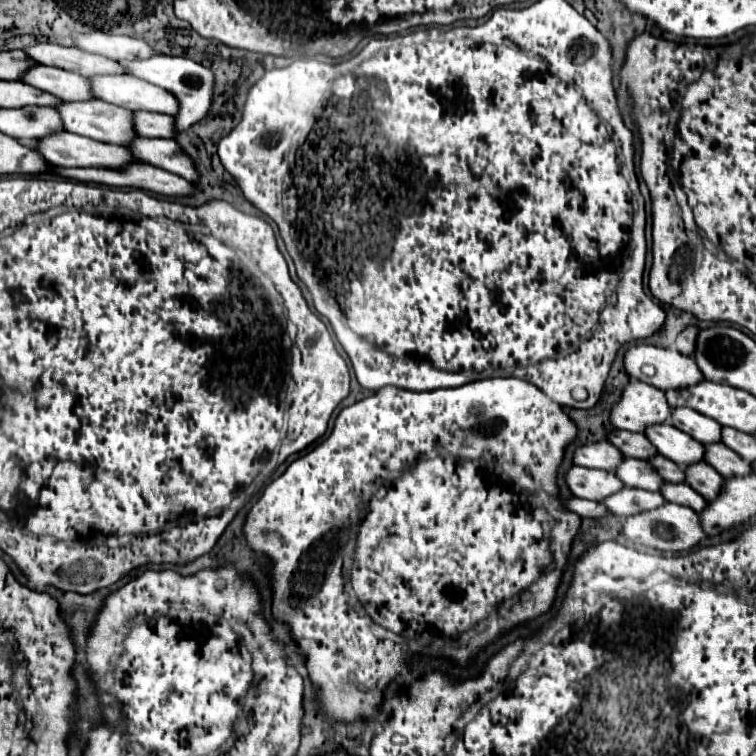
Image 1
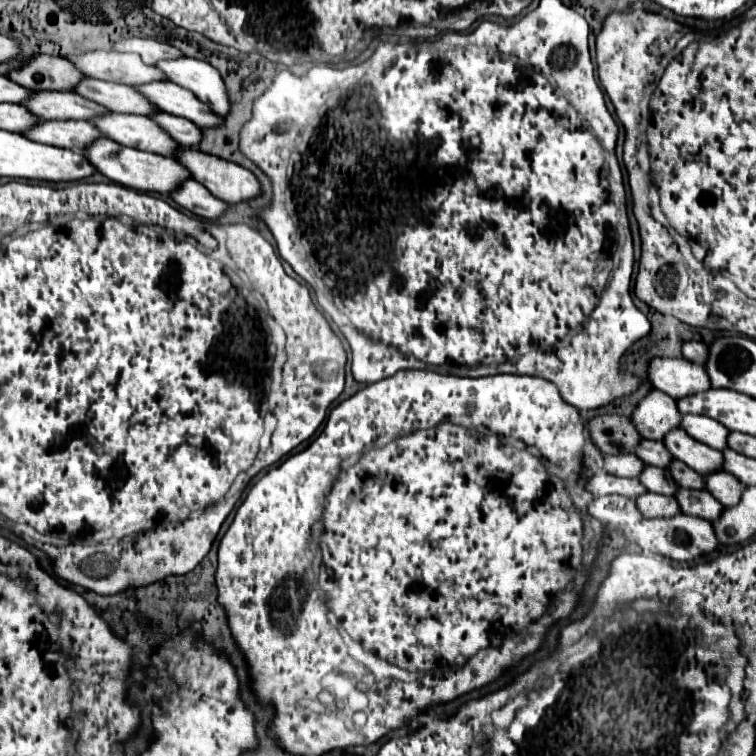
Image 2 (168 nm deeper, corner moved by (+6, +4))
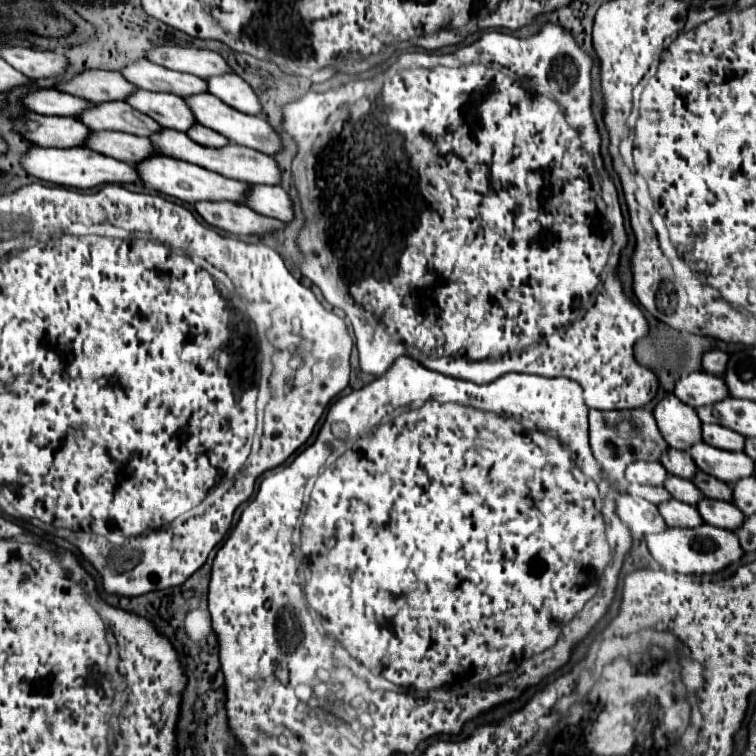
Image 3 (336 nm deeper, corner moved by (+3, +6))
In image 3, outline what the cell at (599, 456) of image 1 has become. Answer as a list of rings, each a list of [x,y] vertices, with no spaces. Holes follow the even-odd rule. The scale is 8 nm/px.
[[[633,462],[627,466],[627,482],[645,486],[663,486],[669,472],[661,462]]]

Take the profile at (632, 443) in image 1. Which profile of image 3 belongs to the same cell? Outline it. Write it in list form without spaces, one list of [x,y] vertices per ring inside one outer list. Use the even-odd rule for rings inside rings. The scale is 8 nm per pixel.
[[[669,448],[663,454],[661,464],[667,468],[669,474],[679,476],[679,478],[685,478],[685,480],[691,480],[691,476],[695,476],[695,472],[699,470],[687,452],[673,450],[673,448]]]

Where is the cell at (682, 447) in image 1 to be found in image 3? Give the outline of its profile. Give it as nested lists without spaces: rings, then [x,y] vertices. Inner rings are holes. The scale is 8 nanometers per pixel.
[[[699,442],[699,444],[691,446],[689,454],[695,460],[695,464],[699,466],[699,470],[703,470],[709,476],[715,476],[727,484],[753,476],[753,472],[755,472],[755,462],[745,452],[719,450],[715,446]]]

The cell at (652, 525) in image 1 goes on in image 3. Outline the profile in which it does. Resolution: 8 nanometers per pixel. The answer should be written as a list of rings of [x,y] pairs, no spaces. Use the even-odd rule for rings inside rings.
[[[703,524],[699,528],[667,528],[661,534],[649,536],[647,546],[655,562],[667,572],[679,572],[679,574],[713,574],[729,564],[735,564],[743,550],[739,548],[739,540],[735,540],[735,532],[715,528],[711,524]]]

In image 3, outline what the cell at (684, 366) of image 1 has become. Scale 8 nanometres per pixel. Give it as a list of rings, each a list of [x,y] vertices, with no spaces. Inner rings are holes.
[[[699,370],[691,372],[689,376],[681,376],[681,380],[675,386],[675,396],[681,402],[691,404],[691,408],[699,408],[703,404],[715,404],[727,398],[729,392],[721,376],[711,376]]]

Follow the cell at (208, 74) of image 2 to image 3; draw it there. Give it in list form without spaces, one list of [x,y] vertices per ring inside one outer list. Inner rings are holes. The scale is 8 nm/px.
[[[237,74],[213,76],[207,80],[207,84],[209,84],[209,92],[213,96],[221,98],[231,108],[245,112],[245,114],[261,114],[259,96],[241,76],[237,76]]]

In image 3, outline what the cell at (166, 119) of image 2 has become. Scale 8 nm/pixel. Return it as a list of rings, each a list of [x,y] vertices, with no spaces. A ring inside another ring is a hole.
[[[195,124],[195,126],[187,132],[187,136],[191,136],[191,140],[195,140],[197,144],[211,146],[211,148],[221,148],[221,146],[225,146],[225,144],[229,142],[225,136],[217,134],[217,132],[211,130],[211,128],[205,128],[205,126],[201,126],[201,124]]]

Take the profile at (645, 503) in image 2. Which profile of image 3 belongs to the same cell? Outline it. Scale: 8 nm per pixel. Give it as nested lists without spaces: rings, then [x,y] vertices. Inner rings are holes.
[[[669,500],[669,502],[661,504],[659,512],[665,518],[667,526],[671,526],[671,528],[677,528],[677,526],[697,528],[699,524],[703,524],[703,518],[699,516],[699,512],[695,512],[695,506],[689,506],[679,500]]]

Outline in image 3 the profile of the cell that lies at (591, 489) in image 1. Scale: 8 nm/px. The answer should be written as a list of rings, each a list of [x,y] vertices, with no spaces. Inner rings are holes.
[[[635,486],[633,492],[653,504],[663,504],[663,500],[671,500],[671,494],[665,488],[657,488],[657,486]]]

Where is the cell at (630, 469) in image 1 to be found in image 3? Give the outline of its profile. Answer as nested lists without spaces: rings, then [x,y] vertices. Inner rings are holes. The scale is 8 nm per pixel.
[[[669,476],[665,482],[665,488],[671,492],[671,496],[675,500],[681,500],[685,504],[699,504],[699,500],[703,498],[703,494],[699,492],[699,488],[695,488],[695,484],[691,484],[691,480],[683,480],[679,476]]]

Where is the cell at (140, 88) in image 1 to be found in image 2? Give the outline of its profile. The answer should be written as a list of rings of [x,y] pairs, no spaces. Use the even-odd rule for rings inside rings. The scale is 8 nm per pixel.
[[[168,80],[162,82],[150,82],[134,86],[152,106],[156,106],[162,112],[188,118],[198,128],[210,128],[218,126],[222,122],[220,116],[216,116],[206,104],[202,104],[194,94],[180,88],[178,84],[172,84]]]

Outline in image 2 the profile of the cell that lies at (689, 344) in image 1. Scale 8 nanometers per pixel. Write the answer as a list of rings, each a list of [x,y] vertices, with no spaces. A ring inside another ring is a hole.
[[[688,340],[682,344],[682,356],[690,362],[696,362],[696,364],[704,364],[706,356],[708,356],[708,348],[706,344],[702,342],[696,342],[696,340]]]

